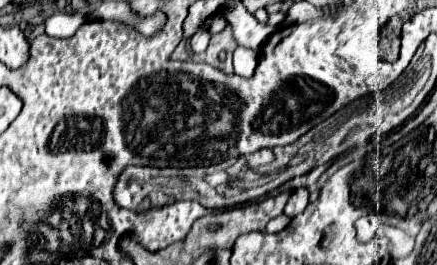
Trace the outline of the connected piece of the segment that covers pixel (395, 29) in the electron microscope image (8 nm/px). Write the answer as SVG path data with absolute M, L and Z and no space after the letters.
M391 17L385 23L385 27L381 29L381 47L387 49L387 57L391 57L391 59L395 59L399 53L402 26L401 17Z

